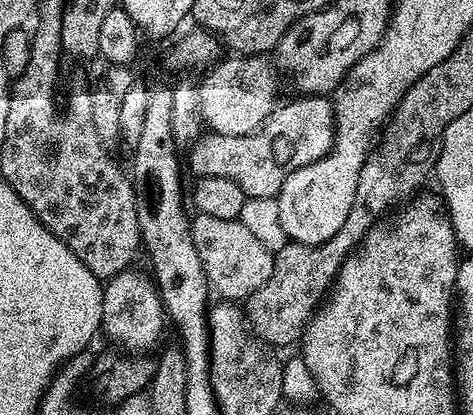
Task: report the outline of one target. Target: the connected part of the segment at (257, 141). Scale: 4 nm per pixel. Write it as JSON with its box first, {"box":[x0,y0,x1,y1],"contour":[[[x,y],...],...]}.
{"box":[189,96,335,199],"contour":[[[299,96],[296,99],[296,102],[287,102],[284,106],[282,103],[271,115],[267,125],[253,134],[221,136],[208,133],[206,136],[200,136],[189,147],[192,172],[199,178],[223,176],[225,180],[233,180],[233,184],[237,184],[237,188],[241,188],[247,198],[278,199],[288,176],[299,168],[305,168],[324,158],[335,143],[335,108],[332,99],[327,96]]]}

